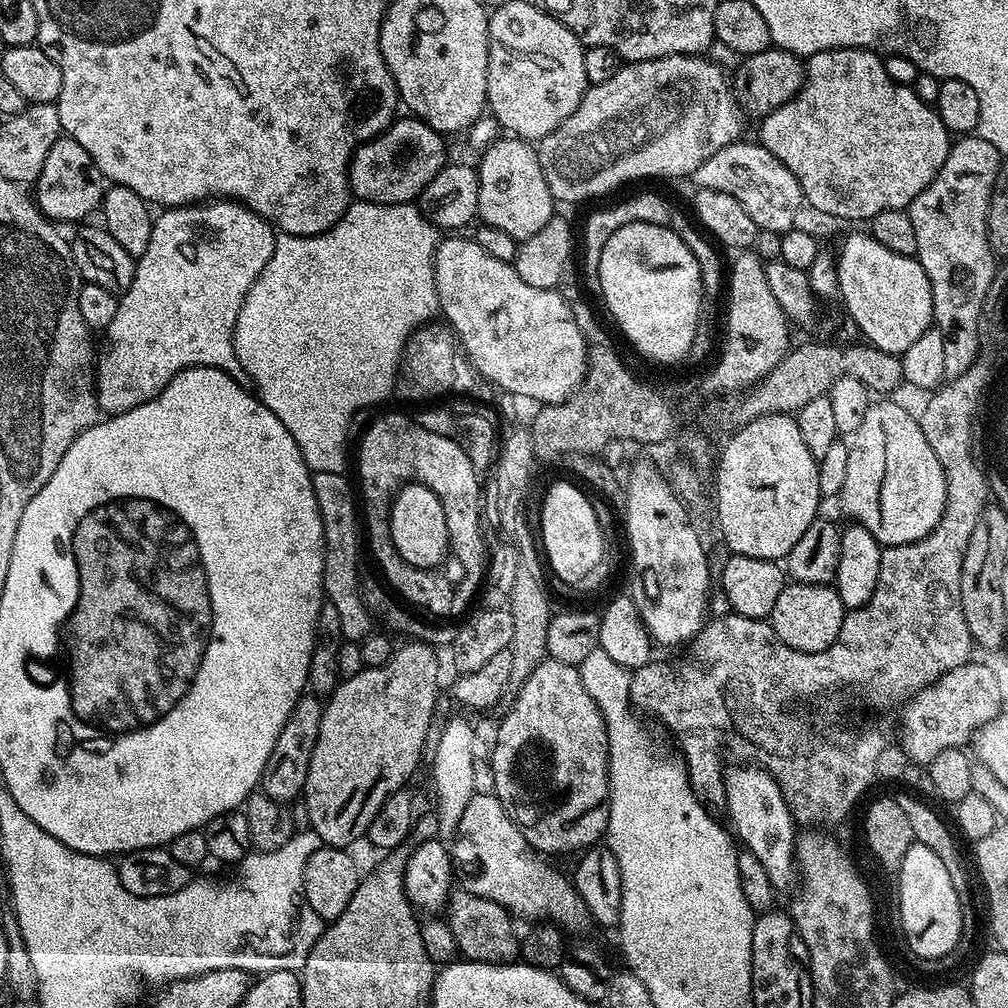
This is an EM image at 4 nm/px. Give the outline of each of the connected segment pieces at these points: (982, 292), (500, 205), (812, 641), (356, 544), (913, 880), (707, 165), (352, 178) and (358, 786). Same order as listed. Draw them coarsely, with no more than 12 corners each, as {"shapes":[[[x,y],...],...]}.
{"shapes":[[[957,139],[907,206],[945,377],[977,363],[1002,153]],[[500,138],[478,163],[479,219],[518,242],[554,219],[540,156]],[[788,582],[770,623],[786,646],[826,650],[845,615],[835,587]],[[312,472],[324,523],[324,594],[341,637],[373,631],[362,610],[358,496],[342,472]],[[914,842],[899,870],[902,930],[921,961],[966,929],[946,862]],[[758,142],[727,144],[692,172],[740,202],[757,229],[786,233],[804,199]],[[393,119],[348,165],[357,201],[406,204],[443,170],[444,140]],[[404,642],[323,705],[302,799],[367,837],[420,764],[437,649]]]}

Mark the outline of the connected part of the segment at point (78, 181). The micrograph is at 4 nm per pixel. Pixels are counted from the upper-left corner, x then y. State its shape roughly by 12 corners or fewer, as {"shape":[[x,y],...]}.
{"shape":[[61,135],[34,183],[53,222],[84,220],[104,203],[94,158]]}

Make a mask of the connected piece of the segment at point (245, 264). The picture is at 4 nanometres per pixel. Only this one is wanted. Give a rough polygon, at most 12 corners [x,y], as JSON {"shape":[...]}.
{"shape":[[227,198],[155,217],[94,368],[101,413],[232,335],[277,233]]}

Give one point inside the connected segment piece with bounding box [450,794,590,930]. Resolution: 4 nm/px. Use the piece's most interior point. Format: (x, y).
(488, 849)

